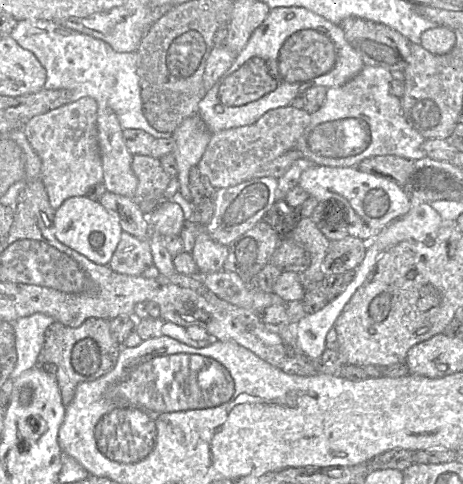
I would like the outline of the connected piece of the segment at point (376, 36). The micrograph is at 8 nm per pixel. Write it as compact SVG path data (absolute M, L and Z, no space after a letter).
M355 17L340 24L346 40L360 54L364 65L403 72L409 63L410 41L393 28Z

